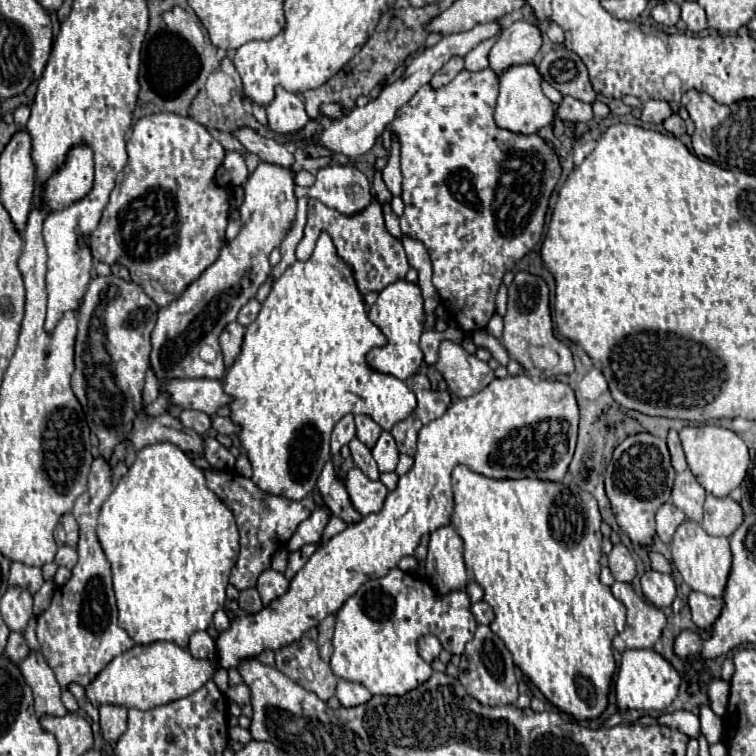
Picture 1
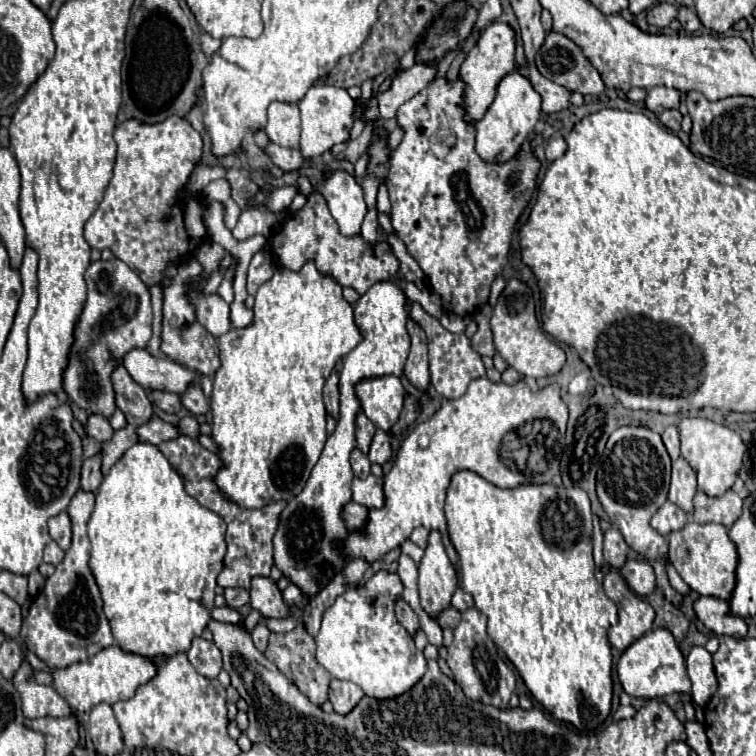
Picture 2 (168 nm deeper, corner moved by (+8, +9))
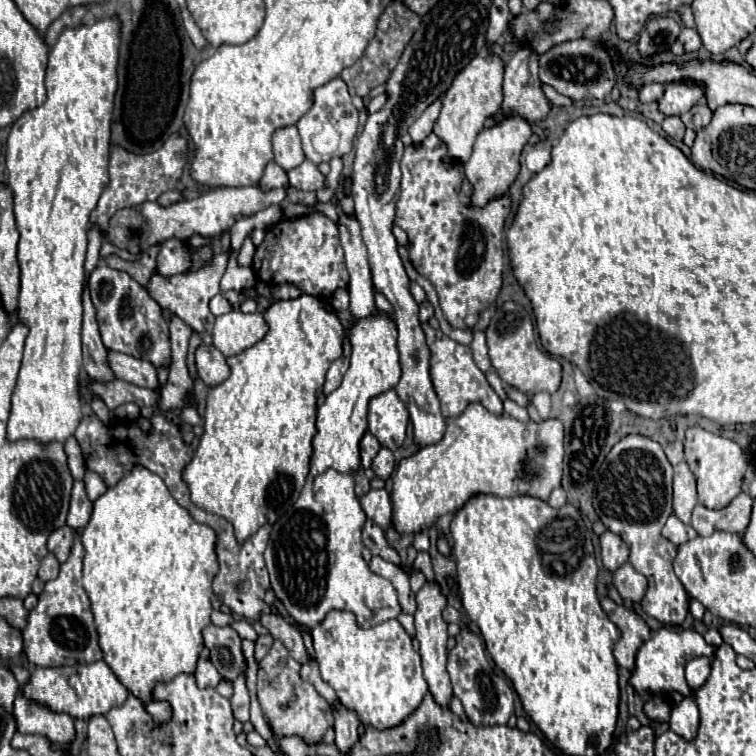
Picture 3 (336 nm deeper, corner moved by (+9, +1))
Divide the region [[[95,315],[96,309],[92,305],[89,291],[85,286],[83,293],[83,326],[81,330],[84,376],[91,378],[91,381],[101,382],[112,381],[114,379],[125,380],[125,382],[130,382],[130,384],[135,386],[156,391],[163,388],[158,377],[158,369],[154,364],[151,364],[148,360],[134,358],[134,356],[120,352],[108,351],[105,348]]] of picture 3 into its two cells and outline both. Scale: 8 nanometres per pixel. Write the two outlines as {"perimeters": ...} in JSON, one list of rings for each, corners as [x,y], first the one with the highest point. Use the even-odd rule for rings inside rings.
{"perimeters":[[[[85,286],[83,293],[83,326],[81,330],[84,376],[91,378],[91,381],[112,381],[117,379],[117,376],[111,371],[108,363],[109,351],[102,342],[95,315],[96,309],[92,305],[89,291]]],[[[109,351],[108,363],[119,380],[125,380],[125,382],[150,390],[159,391],[163,388],[158,377],[158,369],[148,360]]]]}

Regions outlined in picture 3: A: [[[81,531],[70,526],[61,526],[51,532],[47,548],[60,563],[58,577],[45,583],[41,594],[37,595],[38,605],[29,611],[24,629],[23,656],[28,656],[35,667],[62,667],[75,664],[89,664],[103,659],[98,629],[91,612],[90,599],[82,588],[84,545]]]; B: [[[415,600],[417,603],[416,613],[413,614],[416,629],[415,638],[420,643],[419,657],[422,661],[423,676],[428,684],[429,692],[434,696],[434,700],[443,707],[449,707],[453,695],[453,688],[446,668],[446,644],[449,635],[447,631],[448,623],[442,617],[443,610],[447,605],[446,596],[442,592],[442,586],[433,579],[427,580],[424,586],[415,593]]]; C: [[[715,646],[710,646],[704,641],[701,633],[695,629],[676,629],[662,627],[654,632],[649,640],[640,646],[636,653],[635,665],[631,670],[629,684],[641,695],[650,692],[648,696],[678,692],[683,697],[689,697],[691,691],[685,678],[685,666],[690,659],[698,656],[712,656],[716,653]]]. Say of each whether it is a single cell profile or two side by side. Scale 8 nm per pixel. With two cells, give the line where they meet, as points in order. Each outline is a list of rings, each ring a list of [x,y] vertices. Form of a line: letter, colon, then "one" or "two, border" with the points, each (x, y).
A: two, border (75, 531), (69, 555), (61, 565)
B: one
C: one

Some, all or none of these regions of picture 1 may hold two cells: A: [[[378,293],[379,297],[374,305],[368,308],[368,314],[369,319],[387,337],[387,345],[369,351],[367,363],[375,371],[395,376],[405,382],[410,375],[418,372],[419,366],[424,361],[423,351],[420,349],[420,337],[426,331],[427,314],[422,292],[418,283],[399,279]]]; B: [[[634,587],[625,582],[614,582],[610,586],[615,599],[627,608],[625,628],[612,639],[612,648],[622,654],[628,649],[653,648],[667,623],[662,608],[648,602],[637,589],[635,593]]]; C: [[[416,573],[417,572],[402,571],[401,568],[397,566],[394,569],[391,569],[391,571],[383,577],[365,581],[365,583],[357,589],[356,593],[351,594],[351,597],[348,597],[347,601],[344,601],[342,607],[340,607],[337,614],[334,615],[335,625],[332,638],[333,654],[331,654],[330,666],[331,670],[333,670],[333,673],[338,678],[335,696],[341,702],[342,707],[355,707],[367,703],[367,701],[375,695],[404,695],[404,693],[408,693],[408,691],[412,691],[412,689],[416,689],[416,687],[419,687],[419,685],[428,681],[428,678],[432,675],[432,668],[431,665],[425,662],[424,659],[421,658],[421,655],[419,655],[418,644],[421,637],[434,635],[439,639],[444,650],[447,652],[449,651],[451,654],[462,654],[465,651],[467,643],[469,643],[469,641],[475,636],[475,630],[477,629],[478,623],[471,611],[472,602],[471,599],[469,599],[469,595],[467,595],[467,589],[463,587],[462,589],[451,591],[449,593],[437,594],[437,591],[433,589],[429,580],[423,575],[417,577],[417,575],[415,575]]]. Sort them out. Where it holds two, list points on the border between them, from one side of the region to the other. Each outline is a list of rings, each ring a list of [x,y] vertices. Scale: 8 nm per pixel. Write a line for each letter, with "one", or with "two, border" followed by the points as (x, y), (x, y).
A: one
B: one
C: two, border (338, 678), (360, 682), (372, 695)

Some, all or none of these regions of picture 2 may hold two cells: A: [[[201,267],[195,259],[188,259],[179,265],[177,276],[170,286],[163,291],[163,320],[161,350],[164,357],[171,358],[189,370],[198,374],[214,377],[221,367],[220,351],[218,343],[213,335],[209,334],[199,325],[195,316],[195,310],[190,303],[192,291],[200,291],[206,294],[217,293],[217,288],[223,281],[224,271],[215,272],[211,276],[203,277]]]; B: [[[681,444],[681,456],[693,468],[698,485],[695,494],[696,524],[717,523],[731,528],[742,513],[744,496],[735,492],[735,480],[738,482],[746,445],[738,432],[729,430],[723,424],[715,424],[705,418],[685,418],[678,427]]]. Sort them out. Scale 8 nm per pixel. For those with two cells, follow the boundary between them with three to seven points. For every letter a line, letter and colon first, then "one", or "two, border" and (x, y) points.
A: one
B: two, border (734, 488), (729, 488), (721, 495), (716, 496), (698, 491)

